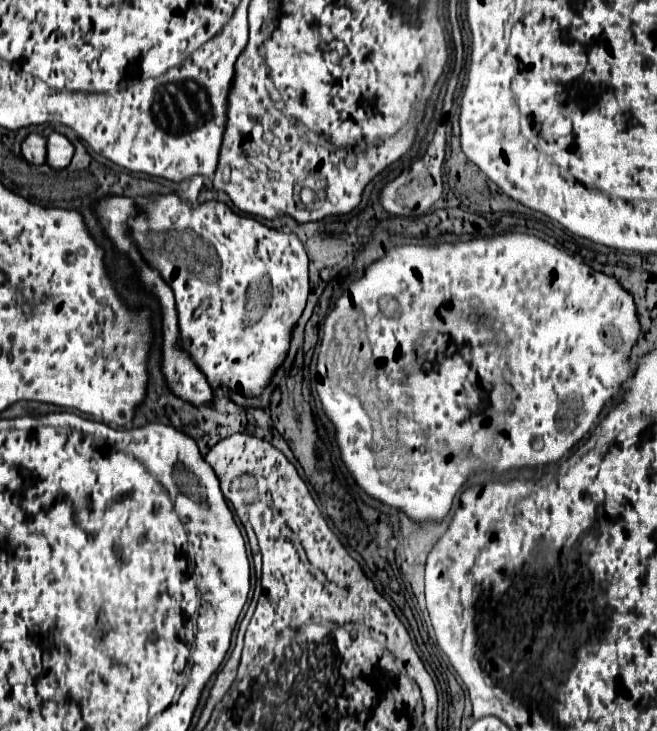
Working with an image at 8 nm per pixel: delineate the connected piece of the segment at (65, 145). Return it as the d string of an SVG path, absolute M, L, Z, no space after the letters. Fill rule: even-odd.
M59 132L49 134L49 152L47 152L47 164L49 166L61 170L61 168L69 166L73 154L75 154L75 148L67 136L63 136Z

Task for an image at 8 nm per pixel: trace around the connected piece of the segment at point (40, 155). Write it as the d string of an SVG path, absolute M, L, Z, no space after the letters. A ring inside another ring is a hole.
M29 134L21 146L21 154L25 156L27 162L31 164L45 164L45 144L47 144L47 138L41 136L41 134Z

